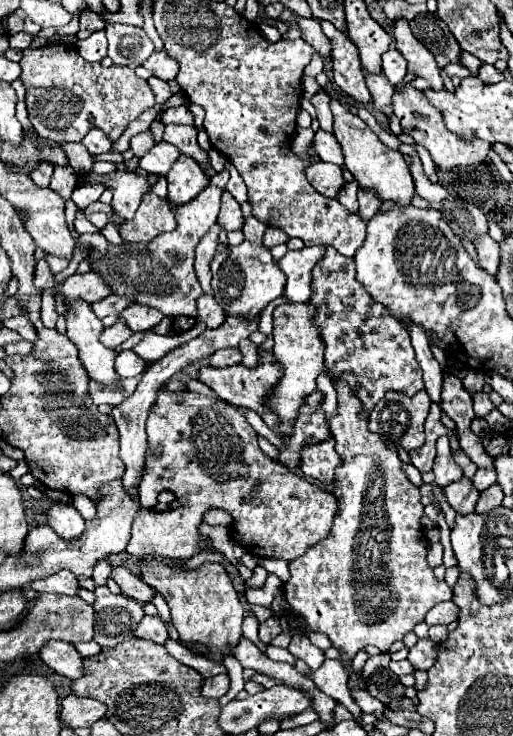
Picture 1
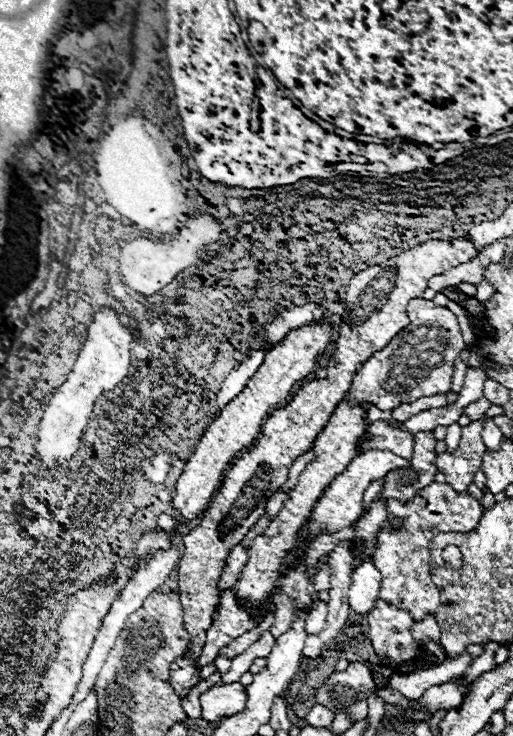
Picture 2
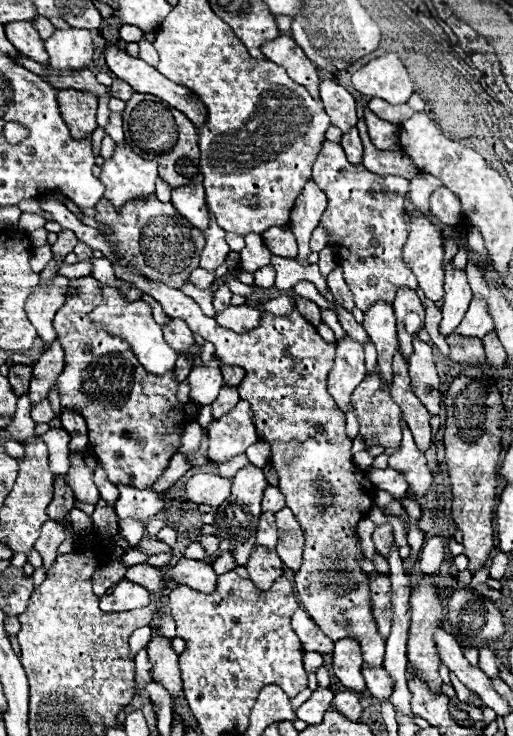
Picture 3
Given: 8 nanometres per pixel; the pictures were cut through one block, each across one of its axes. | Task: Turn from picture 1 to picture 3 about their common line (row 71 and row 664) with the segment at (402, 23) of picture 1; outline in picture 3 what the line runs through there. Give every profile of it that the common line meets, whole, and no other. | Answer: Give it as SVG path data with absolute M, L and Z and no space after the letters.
M422 578L418 588L412 590L410 596L410 628L408 628L408 664L416 670L416 678L424 680L428 684L428 688L434 694L442 694L442 680L438 674L438 666L440 666L440 658L436 652L436 644L432 640L432 628L440 626L442 620L442 606L440 606L440 598L436 592L436 586L430 582L430 578Z

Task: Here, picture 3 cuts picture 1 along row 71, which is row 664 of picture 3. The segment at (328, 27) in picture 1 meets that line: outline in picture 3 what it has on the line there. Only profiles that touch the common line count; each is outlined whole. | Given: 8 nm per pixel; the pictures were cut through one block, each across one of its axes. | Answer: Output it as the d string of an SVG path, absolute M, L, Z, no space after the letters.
M342 638L336 642L334 674L348 690L364 694L366 686L362 678L362 652L360 644L354 638Z

